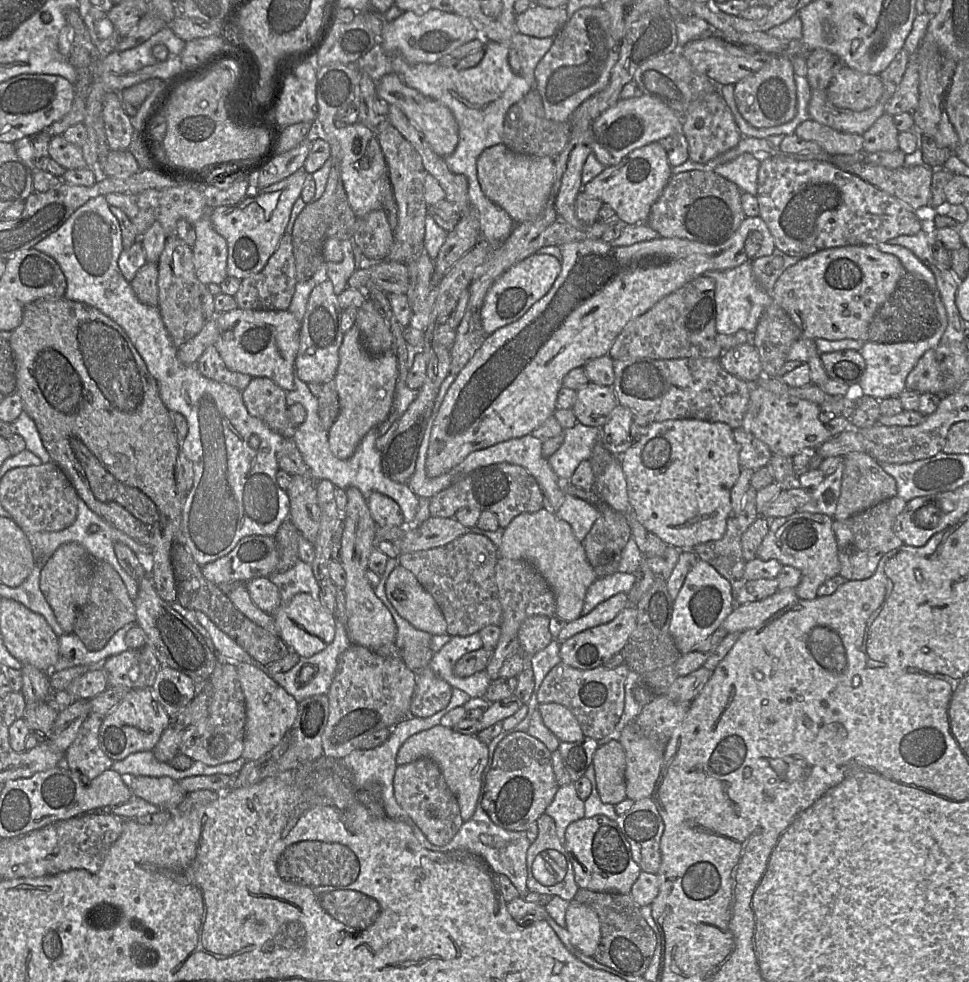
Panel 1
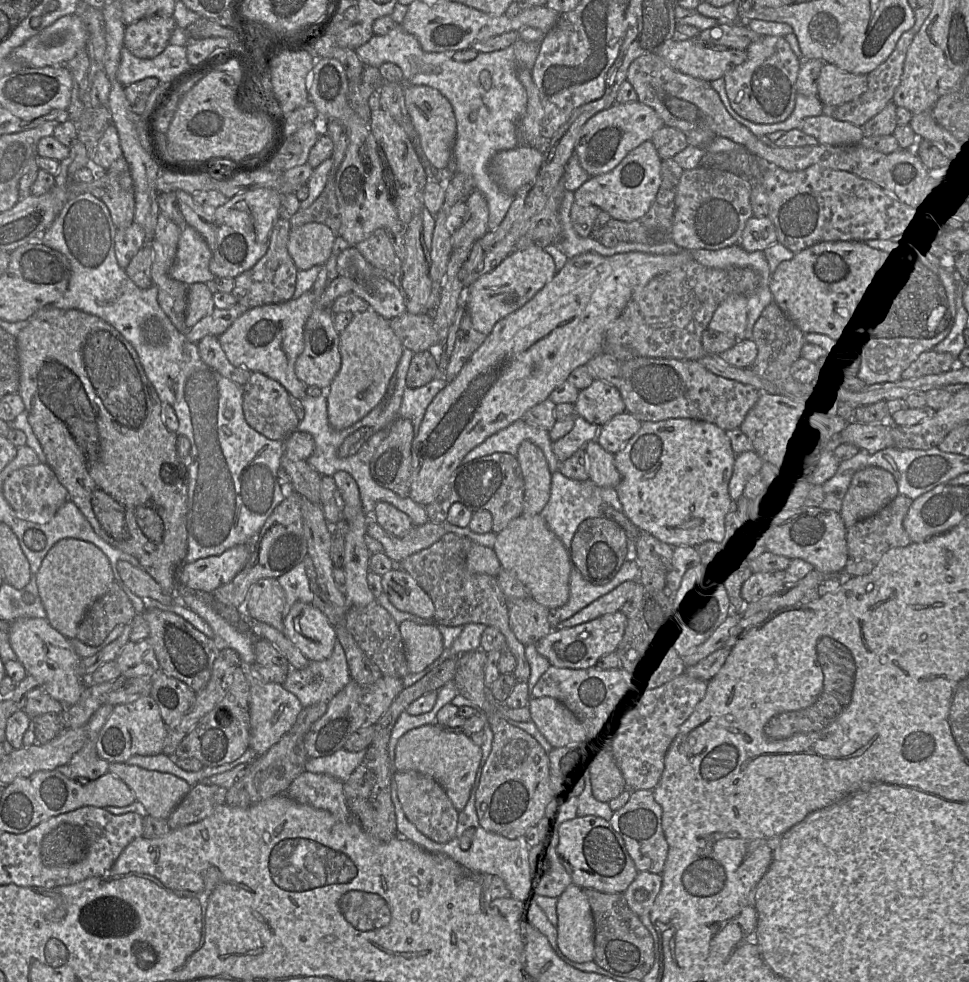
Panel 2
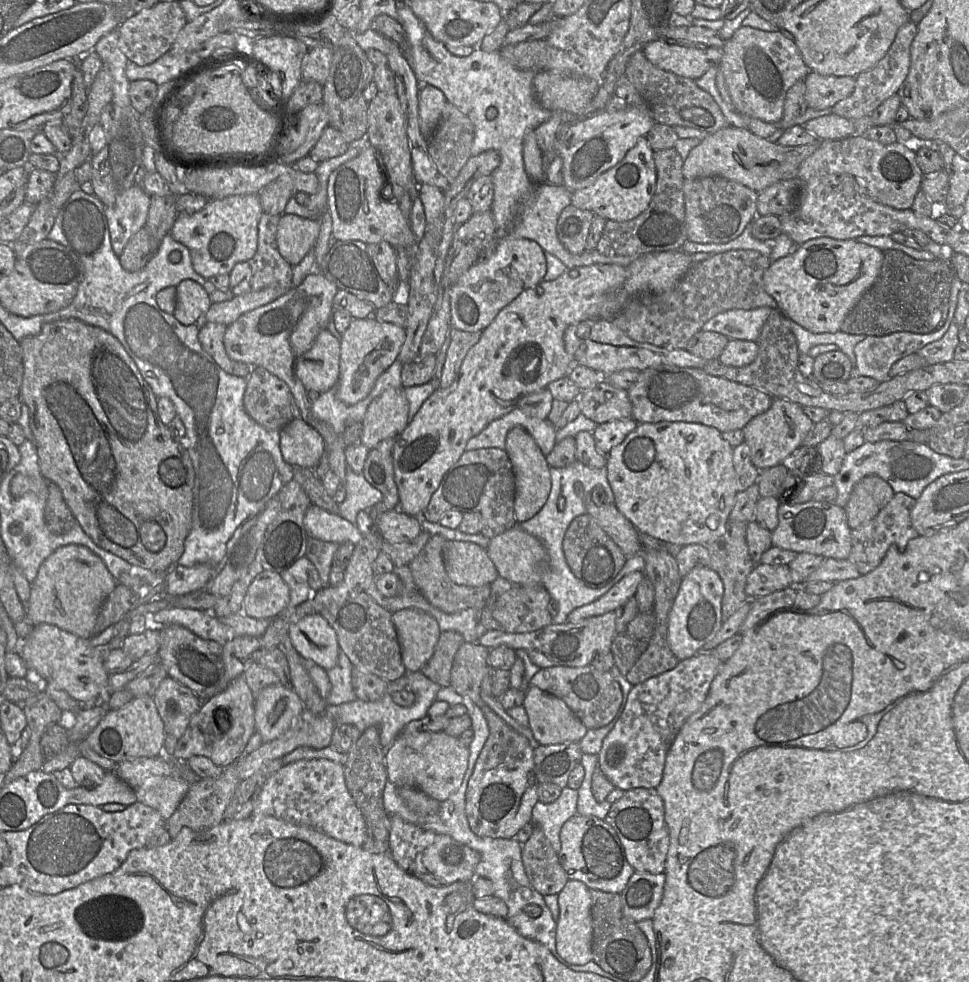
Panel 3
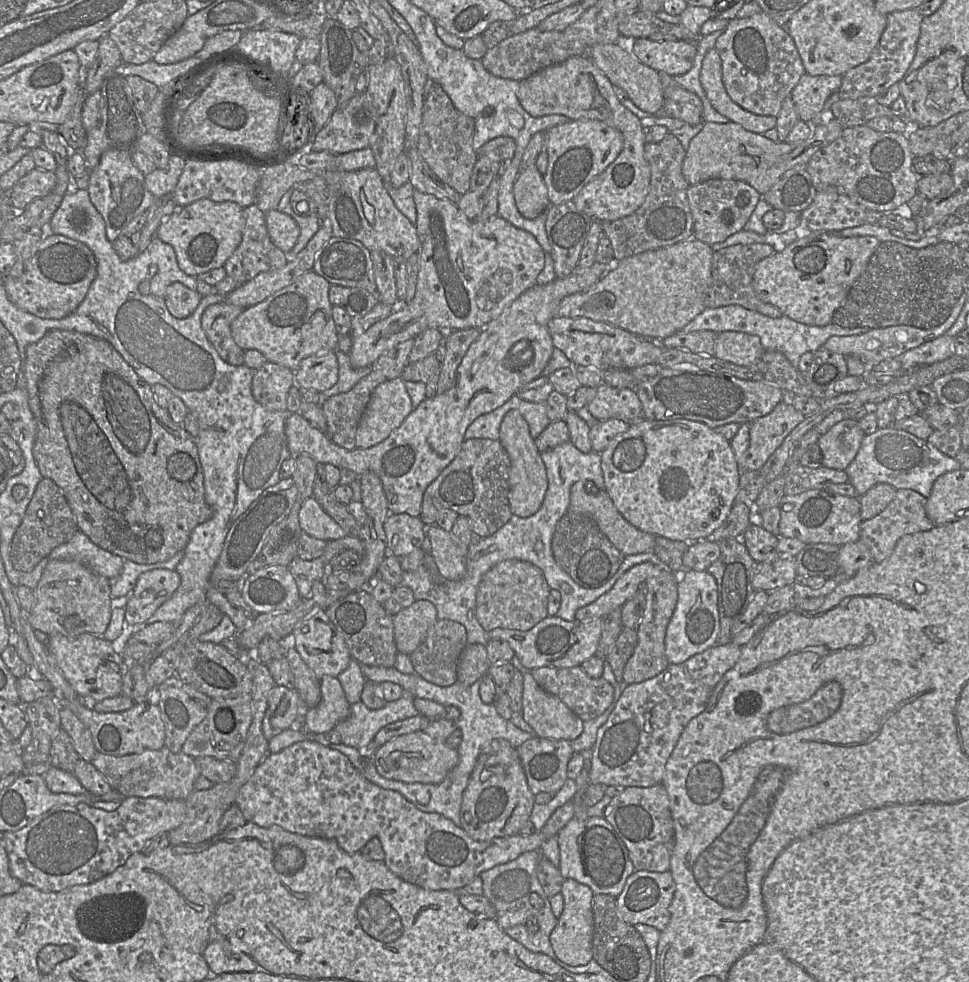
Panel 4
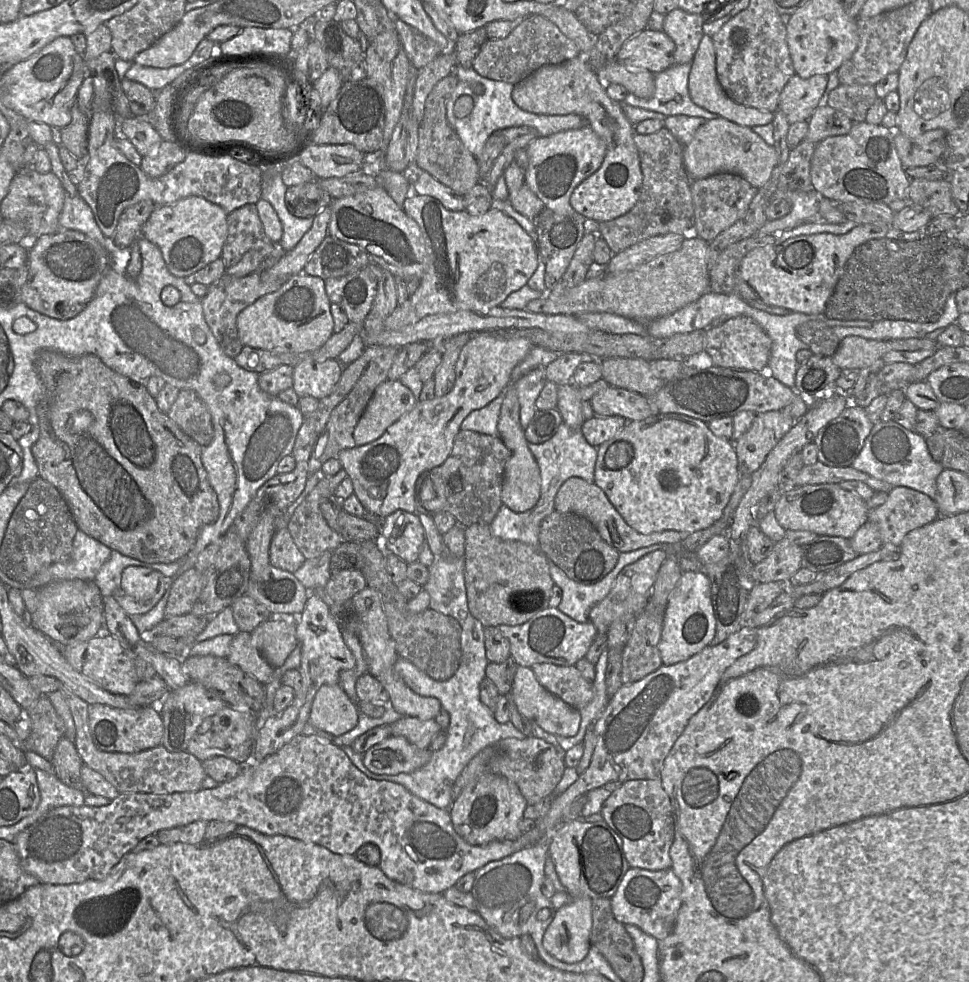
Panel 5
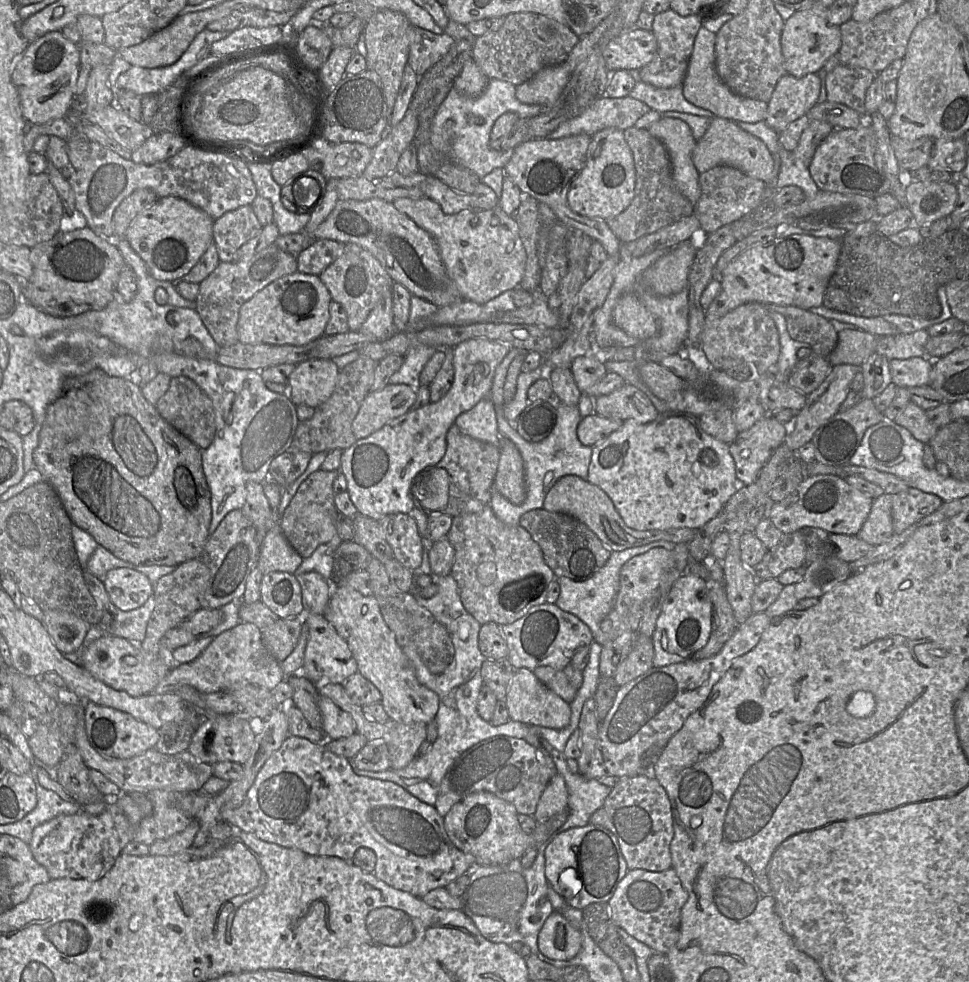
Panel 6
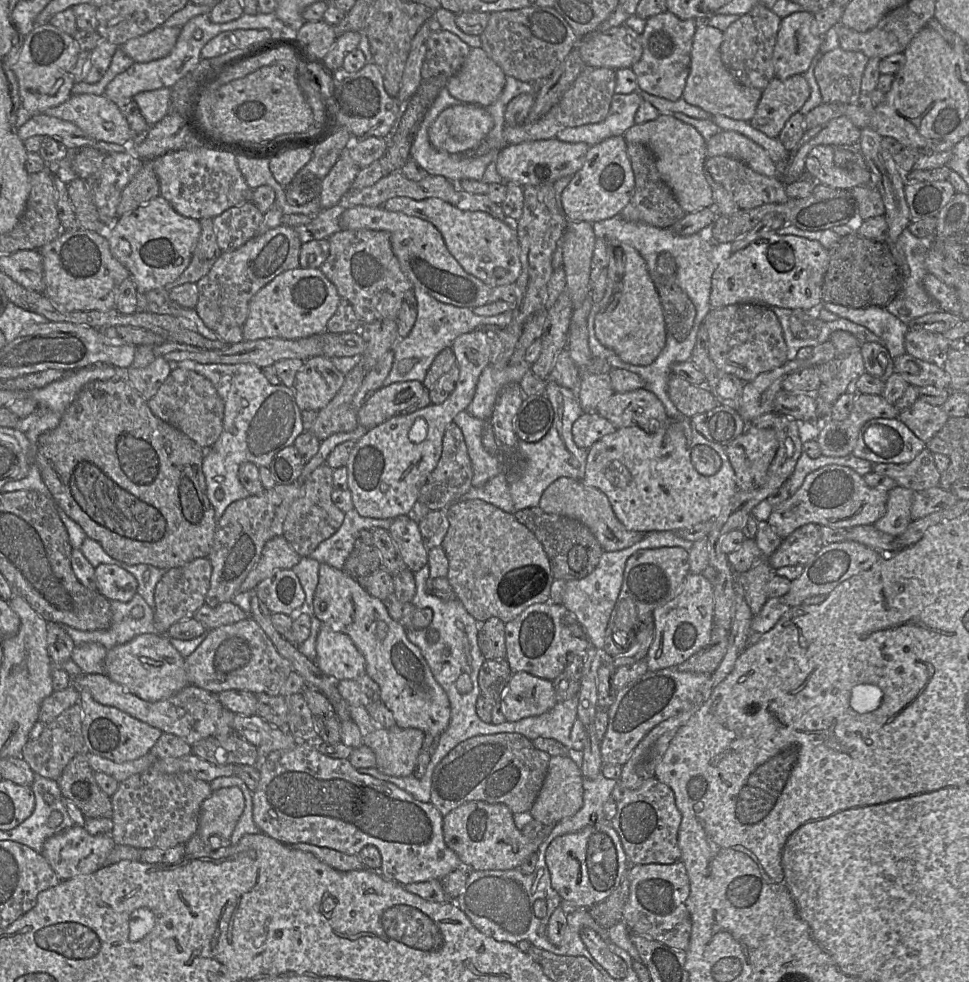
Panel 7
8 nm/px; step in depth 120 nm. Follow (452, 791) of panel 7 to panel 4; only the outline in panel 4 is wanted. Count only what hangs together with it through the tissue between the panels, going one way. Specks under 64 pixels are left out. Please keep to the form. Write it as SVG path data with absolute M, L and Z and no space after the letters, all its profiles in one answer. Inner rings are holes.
M533 736L517 747L529 789L534 795L540 792L557 793L562 788L568 779L568 762L575 753L571 741Z

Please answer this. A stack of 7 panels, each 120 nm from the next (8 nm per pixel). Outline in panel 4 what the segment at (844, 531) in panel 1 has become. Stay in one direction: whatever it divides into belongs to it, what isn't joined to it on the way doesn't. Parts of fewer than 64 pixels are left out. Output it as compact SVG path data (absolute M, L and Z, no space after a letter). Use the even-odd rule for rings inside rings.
M897 489L893 500L880 514L861 522L859 540L868 547L871 562L880 563L888 558L901 537L927 531L935 526L926 514L926 502L927 499L914 490Z

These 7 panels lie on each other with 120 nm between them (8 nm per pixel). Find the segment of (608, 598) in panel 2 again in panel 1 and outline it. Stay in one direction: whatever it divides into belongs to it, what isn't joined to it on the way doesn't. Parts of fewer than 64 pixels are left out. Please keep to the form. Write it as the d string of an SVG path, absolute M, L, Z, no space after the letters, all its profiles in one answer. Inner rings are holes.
M618 593L598 604L592 611L578 619L567 622L560 631L557 641L563 643L575 634L612 621L629 604L626 593Z

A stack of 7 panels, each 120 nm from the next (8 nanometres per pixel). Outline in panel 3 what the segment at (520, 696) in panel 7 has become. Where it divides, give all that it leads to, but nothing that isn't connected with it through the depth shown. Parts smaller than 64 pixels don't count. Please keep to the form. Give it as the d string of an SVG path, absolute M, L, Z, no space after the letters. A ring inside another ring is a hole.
M536 686L528 687L523 707L540 745L578 743L588 730L562 699Z

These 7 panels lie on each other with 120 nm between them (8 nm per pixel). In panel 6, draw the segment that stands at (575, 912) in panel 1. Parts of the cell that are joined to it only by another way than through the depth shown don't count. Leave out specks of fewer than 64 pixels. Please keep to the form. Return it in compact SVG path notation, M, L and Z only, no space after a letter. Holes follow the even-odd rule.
M554 910L546 919L538 937L540 950L557 960L574 958L582 949L583 937L559 911Z

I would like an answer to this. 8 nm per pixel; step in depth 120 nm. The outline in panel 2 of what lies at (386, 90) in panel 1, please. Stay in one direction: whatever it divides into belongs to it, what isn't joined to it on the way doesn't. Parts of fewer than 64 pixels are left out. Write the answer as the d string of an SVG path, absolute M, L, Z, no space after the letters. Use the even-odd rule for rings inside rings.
M405 85L404 100L425 156L435 169L447 169L457 136L456 118L450 102L437 89L424 85Z

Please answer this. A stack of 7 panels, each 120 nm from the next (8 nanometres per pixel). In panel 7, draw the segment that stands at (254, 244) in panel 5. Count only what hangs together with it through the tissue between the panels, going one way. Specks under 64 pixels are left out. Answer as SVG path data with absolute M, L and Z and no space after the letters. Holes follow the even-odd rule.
M252 201L231 207L215 216L214 232L221 251L234 251L255 237L263 217Z

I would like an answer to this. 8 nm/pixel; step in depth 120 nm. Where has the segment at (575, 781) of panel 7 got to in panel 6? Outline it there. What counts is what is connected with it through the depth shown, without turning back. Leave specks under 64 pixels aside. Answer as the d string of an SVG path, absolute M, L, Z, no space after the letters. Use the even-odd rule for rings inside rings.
M560 773L552 777L544 790L533 817L545 822L550 817L568 809L569 794L566 782Z

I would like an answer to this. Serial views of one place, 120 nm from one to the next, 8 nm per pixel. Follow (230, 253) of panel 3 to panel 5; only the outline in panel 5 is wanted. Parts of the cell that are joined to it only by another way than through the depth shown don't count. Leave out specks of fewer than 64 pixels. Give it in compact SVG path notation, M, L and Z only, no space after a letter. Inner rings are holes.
M188 196L174 203L156 206L142 226L140 236L157 245L171 274L184 278L221 257L227 238L228 213L200 196Z

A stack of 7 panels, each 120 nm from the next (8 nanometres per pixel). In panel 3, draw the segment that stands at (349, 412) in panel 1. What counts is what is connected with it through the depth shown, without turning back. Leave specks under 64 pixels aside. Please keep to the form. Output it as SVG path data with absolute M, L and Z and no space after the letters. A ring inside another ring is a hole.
M373 316L352 319L340 337L340 371L337 398L347 405L354 405L366 398L377 378L397 359L406 339L406 330L393 323L381 322Z

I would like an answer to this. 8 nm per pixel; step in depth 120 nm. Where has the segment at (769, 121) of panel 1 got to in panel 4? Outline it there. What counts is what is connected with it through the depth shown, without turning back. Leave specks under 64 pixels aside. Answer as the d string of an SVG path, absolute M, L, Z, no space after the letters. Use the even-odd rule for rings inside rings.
M763 11L748 18L731 20L716 40L715 48L721 58L722 80L728 95L741 108L753 114L777 117L784 99L806 73L792 37L785 27L779 26Z

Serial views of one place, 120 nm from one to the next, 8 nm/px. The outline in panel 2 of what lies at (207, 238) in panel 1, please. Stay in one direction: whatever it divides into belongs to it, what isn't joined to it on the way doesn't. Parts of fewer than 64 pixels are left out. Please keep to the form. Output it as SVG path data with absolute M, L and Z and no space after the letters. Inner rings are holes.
M187 225L181 231L176 258L169 275L187 285L207 283L216 277L209 268L211 258L212 252L204 237Z

